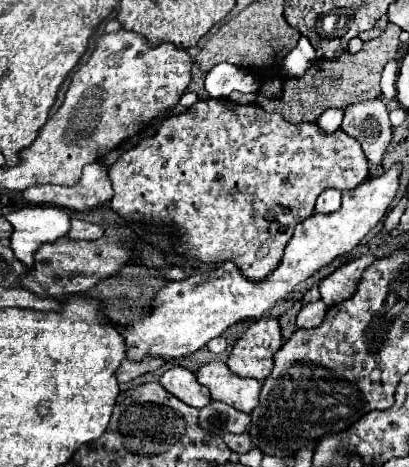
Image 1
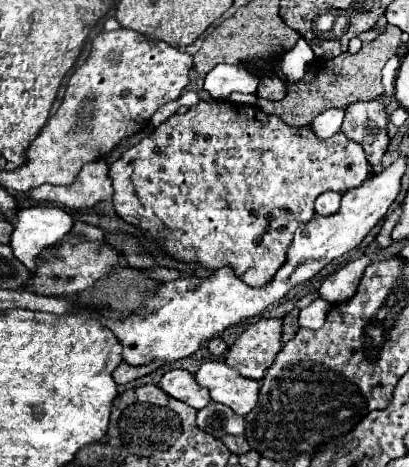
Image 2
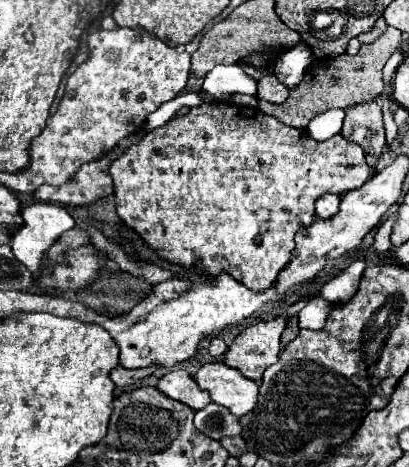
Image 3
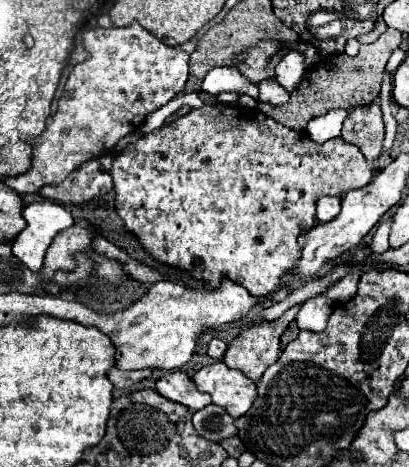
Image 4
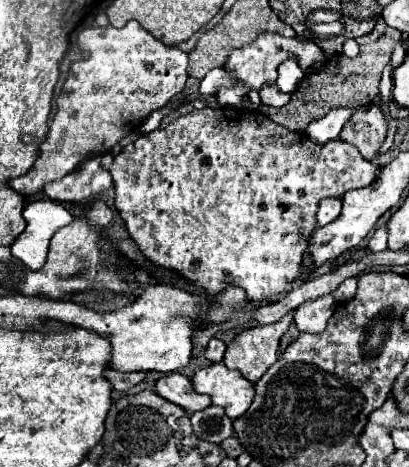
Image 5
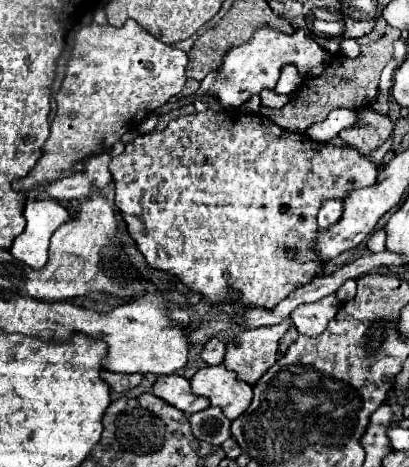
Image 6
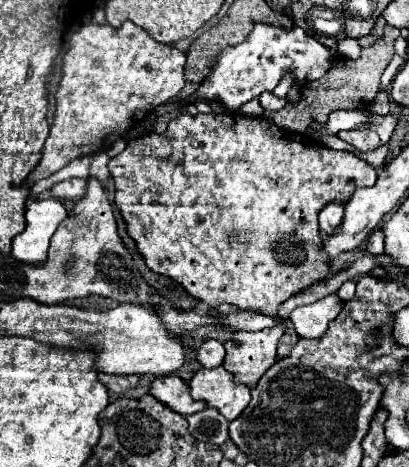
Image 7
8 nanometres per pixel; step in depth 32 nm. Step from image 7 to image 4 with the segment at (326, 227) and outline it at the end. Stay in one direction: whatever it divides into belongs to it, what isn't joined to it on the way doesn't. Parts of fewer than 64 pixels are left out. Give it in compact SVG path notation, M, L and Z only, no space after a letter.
M324 196L316 202L316 218L320 222L332 220L332 216L336 216L338 212L340 212L340 198L338 196Z

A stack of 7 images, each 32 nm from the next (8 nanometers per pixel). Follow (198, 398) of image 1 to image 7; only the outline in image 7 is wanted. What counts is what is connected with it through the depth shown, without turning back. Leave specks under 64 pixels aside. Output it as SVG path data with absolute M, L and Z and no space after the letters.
M174 374L158 376L152 382L150 394L154 398L158 398L160 402L164 402L166 406L170 406L172 410L180 412L182 416L190 416L190 414L196 414L198 410L206 408L204 400L192 400L190 386L180 376L174 376Z

